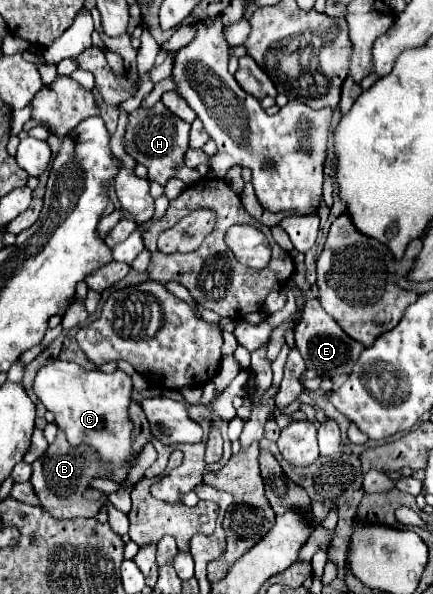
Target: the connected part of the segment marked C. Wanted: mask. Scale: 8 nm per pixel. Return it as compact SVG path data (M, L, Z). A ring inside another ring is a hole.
M55 360L43 366L35 377L37 399L55 415L55 425L65 431L73 445L87 443L99 451L105 469L123 465L131 457L131 421L127 417L133 381L123 371L85 371L77 363Z

